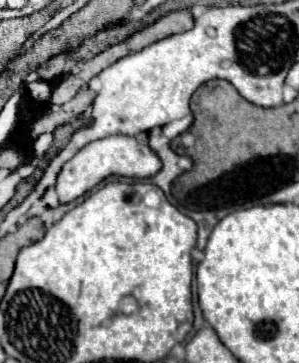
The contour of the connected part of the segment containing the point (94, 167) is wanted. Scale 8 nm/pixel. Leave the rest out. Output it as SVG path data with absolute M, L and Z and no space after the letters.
M114 134L114 136L106 136L106 138L100 138L100 140L94 140L94 142L86 144L82 150L78 150L76 156L62 166L62 170L58 174L58 182L56 182L56 192L58 192L60 202L66 204L66 202L72 202L72 200L80 198L88 190L92 190L106 176L152 178L152 176L156 176L156 172L160 168L162 168L162 162L156 156L156 152L150 150L148 144L142 144L134 136Z

